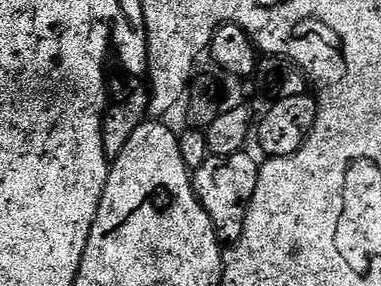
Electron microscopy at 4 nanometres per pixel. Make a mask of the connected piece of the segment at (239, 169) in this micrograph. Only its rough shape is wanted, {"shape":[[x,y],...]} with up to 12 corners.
{"shape":[[248,152],[192,174],[221,243],[240,241],[258,184]]}

